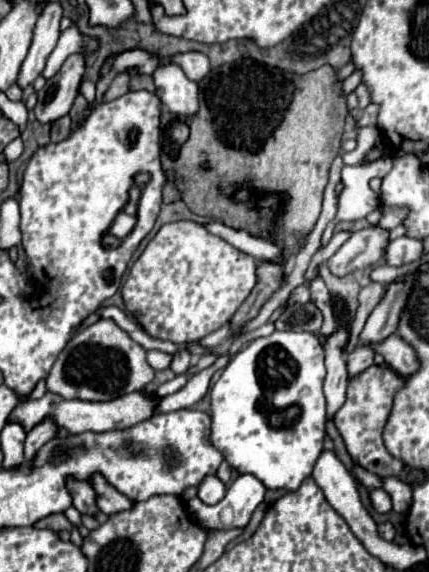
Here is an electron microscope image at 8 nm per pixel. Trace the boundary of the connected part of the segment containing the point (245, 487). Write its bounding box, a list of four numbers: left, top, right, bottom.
[187,474,265,530]

